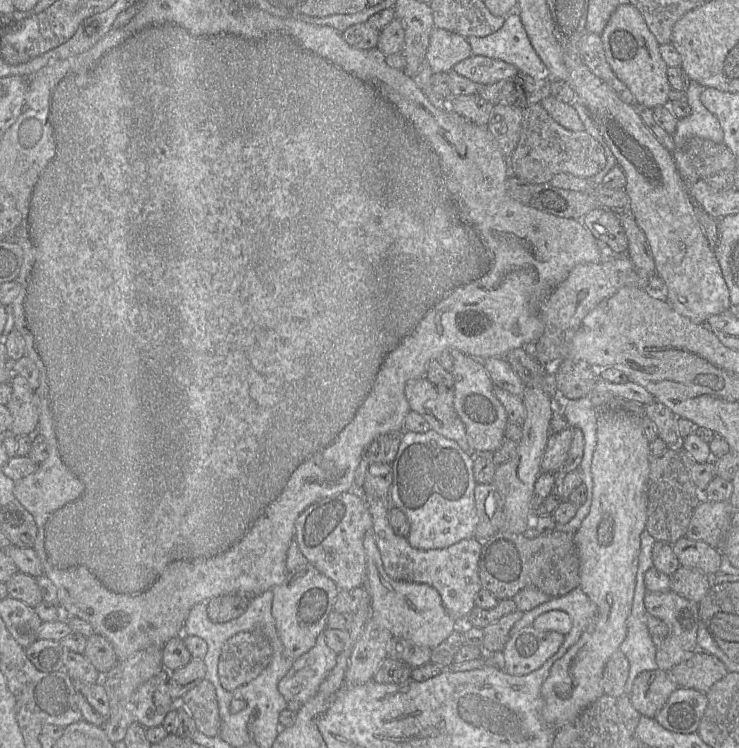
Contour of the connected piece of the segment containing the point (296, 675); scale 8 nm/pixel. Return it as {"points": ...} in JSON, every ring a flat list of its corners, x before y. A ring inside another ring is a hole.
{"points":[[321,632,315,645,294,660,291,668,278,683,278,691,288,701,307,702,318,691,326,675,336,665,337,653,326,643,325,633]]}

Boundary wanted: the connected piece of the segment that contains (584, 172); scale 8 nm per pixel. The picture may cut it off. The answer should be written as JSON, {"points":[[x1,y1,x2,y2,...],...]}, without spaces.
{"points":[[541,103,524,108,522,130,518,144,509,157,510,172,530,183,550,182,558,173,570,173,591,179,606,164,601,144,586,130,572,131,556,122]]}

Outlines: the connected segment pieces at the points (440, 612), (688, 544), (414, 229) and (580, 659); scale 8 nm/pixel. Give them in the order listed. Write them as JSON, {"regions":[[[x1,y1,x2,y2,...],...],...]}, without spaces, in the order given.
{"regions":[[[373,530,364,536,367,576,365,587,371,599,371,618,388,629,394,637,433,649,444,641,464,621,455,621,443,606,439,592,425,583,399,581,384,570,379,547]],[[683,536,672,545,672,549,680,566,699,569,708,576,719,571,722,562,721,550,703,541]],[[168,24,168,25,162,25,162,26,151,26,151,27,148,27,148,28,145,28,145,29,143,29,143,30,141,30,141,31,139,31,139,32,137,32,137,33,135,33,135,34,134,34,134,35,132,35,132,36,131,36,131,37,129,37,129,38,128,38,128,39,127,39,127,40,126,40,126,41,124,41,124,42,123,42,123,43,122,43,122,44,120,44,120,45,119,45,119,46,117,46,117,47,115,47,115,48,113,48,113,49,112,49,112,50,110,50,110,51,109,51,109,52,107,52,107,53,106,53,106,54,105,54,105,55,104,55,104,56,103,56,103,57,102,57,102,58,101,58,101,59,100,59,100,60,99,60,99,61,98,61,98,62,97,62,97,63,96,63,96,65,95,65,95,66,94,66,94,67,93,67,93,68,92,68,92,69,90,69,90,70,89,70,89,71,88,71,88,72,86,72,86,73,73,73,73,72,66,72,66,71,67,71,67,70,68,70,68,67,69,67,69,65,70,65,70,64,71,64,71,63,72,63,72,61,73,61,73,60,75,60,75,59,77,59,77,58,78,58,78,57,79,57,79,56,81,56,81,55,82,55,82,54,85,54,85,53,86,53,86,52,88,52,88,51,90,51,90,49,89,49,89,50,87,50,87,51,85,51,85,52,83,52,83,53,80,53,80,54,77,54,77,55,75,55,75,56,72,56,72,57,69,57,69,58,66,58,66,59,63,59,63,60,57,60,57,61,54,61,54,62,52,62,52,63,51,63,51,66,56,66,56,67,55,67,55,68,54,68,54,69,53,69,53,70,49,70,49,74,48,74,48,75,47,75,47,76,50,76,50,80,49,80,49,81,48,81,48,83,47,83,47,85,49,85,49,86,51,86,51,88,52,88,52,89,51,89,51,92,50,92,50,97,51,97,51,100,50,100,50,119,51,119,51,121,52,121,52,123,53,123,53,125,54,125,54,128,55,128,55,133,56,133,56,135,55,135,55,142,56,142,56,146,55,146,55,148,56,148,56,152,55,152,55,155,54,155,54,157,53,157,53,159,52,159,52,160,51,160,51,162,50,162,50,163,49,163,49,164,48,164,48,166,47,166,47,167,46,167,46,169,45,169,45,170,44,170,44,172,43,172,43,173,42,173,42,174,41,174,41,176,40,176,40,177,39,177,39,179,38,179,38,181,37,181,37,182,36,182,36,184,35,184,35,187,34,187,34,190,33,190,33,193,32,193,32,197,31,197,31,199,30,199,30,202,29,202,29,234,30,234,30,237,31,237,31,240,32,240,32,242,33,242,33,244,34,244,34,247,35,247,35,249,36,249,36,260,35,260,35,264,34,264,34,267,33,267,33,269,32,269,32,273,31,273,31,274,30,274,30,276,29,276,29,286,28,286,28,287,27,287,27,288,26,288,26,289,27,289,27,296,26,296,26,297,25,297,25,303,24,303,24,310,25,310,25,314,26,314,26,320,27,320,27,324,28,324,28,326,29,326,29,328,30,328,30,330,31,330,31,331,32,331,32,332,33,332,33,336,34,336,34,337,35,337,35,338,36,338,36,340,37,340,37,341,38,341,38,343,39,343,39,346,40,346,40,355,41,355,41,356,42,356,42,359,43,359,43,363,44,363,44,366,45,366,45,371,46,371,46,376,47,376,47,380,48,380,48,385,49,385,49,397,50,397,50,407,51,407,51,410,52,410,52,412,53,412,53,414,54,414,54,417,55,417,55,420,56,420,56,438,57,438,57,441,58,441,58,448,59,448,59,453,60,453,60,456,61,456,61,459,62,459,62,461,63,461,63,462,64,462,64,464,65,464,65,465,66,465,66,466,67,466,67,467,68,467,68,468,69,468,69,469,70,469,70,470,71,470,71,471,72,471,72,472,73,472,73,473,74,473,74,474,75,474,75,475,76,475,76,476,77,476,77,477,78,477,78,478,79,478,79,479,80,479,80,480,81,480,81,481,82,481,82,482,83,482,83,484,84,484,84,487,85,487,85,489,84,489,84,492,83,492,83,494,82,494,82,495,81,495,81,496,80,496,80,497,79,497,79,498,78,498,78,499,76,499,76,500,74,500,74,501,71,501,71,502,69,502,69,503,67,503,67,504,65,504,65,505,64,505,64,506,63,506,63,507,61,507,61,508,59,508,59,509,58,509,58,510,56,510,56,511,55,511,55,512,53,512,53,513,52,513,52,514,51,514,51,515,50,515,50,516,48,516,48,517,47,517,47,518,46,518,46,521,45,521,45,523,44,523,44,525,43,525,43,526,39,526,39,527,37,527,37,536,36,536,36,540,35,540,35,542,34,542,34,545,33,545,33,547,32,547,32,548,33,548,33,549,34,549,34,550,35,550,35,552,36,552,36,554,37,554,37,556,38,556,38,557,39,557,39,559,40,559,40,561,41,561,41,564,42,564,42,567,43,567,43,573,44,573,44,574,43,574,43,575,45,575,45,576,47,576,47,577,48,577,48,578,49,578,49,579,51,579,51,567,52,567,52,569,55,569,55,573,56,573,56,570,59,570,59,569,58,569,58,568,68,568,68,567,72,567,72,566,84,566,84,567,86,567,86,568,87,568,87,569,89,569,89,570,90,570,90,571,91,571,91,572,92,572,92,573,93,573,93,574,94,574,94,575,95,575,95,576,96,576,96,577,97,577,97,578,98,578,98,579,99,579,99,580,100,580,100,582,101,582,101,583,102,583,102,584,103,584,103,585,104,585,104,586,105,586,105,587,106,587,106,588,107,588,107,589,109,589,109,590,111,590,111,591,113,591,113,592,115,592,115,593,118,593,118,594,126,594,126,595,137,595,137,594,140,594,140,593,142,593,142,592,144,592,144,591,146,591,146,590,147,590,147,589,148,589,148,588,149,588,149,587,150,587,150,586,151,586,151,585,152,585,152,584,153,584,153,583,154,583,154,582,155,582,155,581,156,581,156,580,157,580,157,578,158,578,158,577,159,577,159,576,160,576,160,574,161,574,161,573,162,573,162,572,163,572,163,571,164,571,164,570,165,570,165,569,166,569,166,568,167,568,167,567,168,567,168,566,169,566,169,565,170,565,170,564,171,564,171,563,173,563,173,562,175,562,175,561,179,561,179,560,193,560,193,559,199,559,199,558,209,558,209,557,213,557,213,556,216,556,216,555,219,555,219,554,221,554,221,553,223,553,223,552,225,552,225,551,226,551,226,550,228,550,228,549,229,549,229,548,231,548,231,547,232,547,232,546,233,546,233,545,234,545,234,544,236,544,236,543,237,543,237,542,238,542,238,541,239,541,239,540,240,540,240,539,241,539,241,538,242,538,242,537,243,537,243,536,244,536,244,535,245,535,245,534,246,534,246,533,247,533,247,532,248,532,248,530,249,530,249,529,250,529,250,527,251,527,251,526,252,526,252,525,253,525,253,524,254,524,254,522,255,522,255,521,256,521,256,520,257,520,257,519,258,519,258,518,259,518,259,517,260,517,260,515,261,515,261,514,262,514,262,513,263,513,263,512,264,512,264,511,265,511,265,509,266,509,266,508,267,508,267,507,268,507,268,506,269,506,269,505,270,505,270,504,271,504,271,503,272,503,272,502,273,502,273,501,274,501,274,500,275,500,275,499,276,499,276,498,277,498,277,497,278,497,278,496,279,496,279,495,280,495,280,493,281,493,281,492,282,492,282,490,283,490,283,488,284,488,284,487,285,487,285,485,286,485,286,483,287,483,287,481,288,481,288,479,289,479,289,477,290,477,290,476,291,476,291,474,292,474,292,473,293,473,293,472,294,472,294,470,295,470,295,469,296,469,296,468,297,468,297,467,298,467,298,466,299,466,299,465,300,465,300,464,301,464,301,463,302,463,302,462,304,462,304,461,305,461,305,460,306,460,306,459,308,459,308,458,309,458,309,457,311,457,311,456,313,456,313,455,314,455,314,454,316,454,316,453,318,453,318,452,319,452,319,451,321,451,321,450,322,450,322,449,324,449,324,448,325,448,325,447,327,447,327,446,328,446,328,445,330,445,330,444,331,444,331,443,332,443,332,442,333,442,333,441,334,441,334,440,335,440,335,439,336,439,336,437,337,437,337,436,338,436,338,434,339,434,339,433,340,433,340,432,341,432,341,431,342,431,342,430,343,430,343,429,344,429,344,428,345,428,345,427,346,427,346,425,347,425,347,424,348,424,348,423,349,423,349,422,350,422,350,421,351,421,351,420,352,420,352,418,353,418,353,417,354,417,354,415,355,415,355,413,356,413,356,412,357,412,357,410,358,410,358,409,359,409,359,407,360,407,360,406,361,406,361,405,362,405,362,403,363,403,363,402,364,402,364,401,365,401,365,399,366,399,366,398,367,398,367,397,368,397,368,395,369,395,369,394,370,394,370,392,371,392,371,390,372,390,372,388,373,388,373,384,374,384,374,382,375,382,375,380,376,380,376,377,377,377,377,375,378,375,378,372,379,372,379,370,380,370,380,368,381,368,381,366,382,366,382,364,383,364,383,362,384,362,384,360,385,360,385,358,386,358,386,357,387,357,387,356,388,356,388,355,389,355,389,353,391,353,391,352,392,352,392,351,393,351,393,350,395,350,395,349,396,349,396,348,397,348,397,347,398,347,398,346,399,346,399,344,400,344,400,343,401,343,401,342,402,342,402,340,403,340,403,339,404,339,404,338,405,338,405,337,407,337,407,336,408,336,408,335,410,335,410,334,411,334,411,333,412,333,412,332,413,332,413,331,414,331,414,330,415,330,415,328,416,328,416,327,417,327,417,326,418,326,418,324,419,324,419,323,420,323,420,322,421,322,421,320,422,320,422,319,423,319,423,318,424,318,424,316,425,316,425,315,426,315,426,314,427,314,427,312,428,312,428,311,429,311,429,310,430,310,430,309,432,309,432,308,433,308,433,307,434,307,434,306,435,306,435,305,436,305,436,304,437,304,437,303,439,303,439,302,440,302,440,301,441,301,441,300,442,300,442,299,443,299,443,298,444,298,444,297,445,297,445,296,447,296,447,295,448,295,448,294,449,294,449,293,450,293,450,292,451,292,451,291,452,291,452,290,454,290,454,289,455,289,455,288,457,288,457,287,460,287,460,286,463,286,463,285,467,285,467,284,469,284,469,283,472,283,472,282,474,282,474,281,476,281,476,280,478,280,478,279,479,279,479,278,481,278,481,277,482,277,482,276,483,276,483,275,484,275,484,274,485,274,485,273,486,273,486,272,488,272,488,271,489,271,489,269,490,269,490,264,491,264,491,253,490,253,490,252,489,252,489,251,488,251,488,250,487,250,487,248,486,248,486,247,485,247,485,245,484,245,484,244,483,244,483,242,482,242,482,241,481,241,481,239,480,239,480,238,479,238,479,236,478,236,478,235,477,235,477,233,476,233,476,231,475,231,475,230,474,230,474,228,473,228,473,227,472,227,472,226,471,226,471,225,470,225,470,224,469,224,469,223,468,223,468,222,467,222,467,221,466,221,466,220,465,220,465,219,464,219,464,217,463,217,463,215,462,215,462,213,461,213,461,211,460,211,460,209,459,209,459,208,458,208,458,206,457,206,457,203,456,203,456,201,455,201,455,199,454,199,454,198,453,198,453,197,452,197,452,195,451,195,451,194,450,194,450,192,449,192,449,191,448,191,448,189,447,189,447,187,446,187,446,184,445,184,445,179,444,179,444,176,443,176,443,173,442,173,442,169,441,169,441,165,440,165,440,160,439,160,439,158,438,158,438,156,437,156,437,155,436,155,436,154,435,154,435,153,434,153,434,151,433,151,433,150,432,150,432,149,431,149,431,148,430,148,430,146,429,146,429,145,428,145,428,144,427,144,427,143,426,143,426,142,425,142,425,141,423,141,423,140,422,140,422,139,421,139,421,138,420,138,420,137,419,137,419,136,418,136,418,135,417,135,417,133,416,133,416,132,415,132,415,130,414,130,414,129,413,129,413,127,412,127,412,126,411,126,411,125,410,125,410,124,409,124,409,123,408,123,408,122,407,122,407,121,406,121,406,120,405,120,405,119,404,119,404,118,403,118,403,117,402,117,402,116,401,116,401,115,400,115,400,113,399,113,399,112,398,112,398,111,397,111,397,109,396,109,396,108,395,108,395,107,394,107,394,106,393,106,393,105,392,105,392,104,391,104,391,103,390,103,390,102,389,102,389,101,388,101,388,100,387,100,387,99,385,99,385,98,384,98,384,97,383,97,383,96,382,96,382,95,381,95,381,94,380,94,380,93,379,93,379,92,378,92,378,90,377,90,377,89,376,89,376,88,375,88,375,87,373,87,373,86,372,86,372,85,370,85,370,84,368,84,368,83,366,83,366,82,364,82,364,81,362,81,362,80,360,80,360,79,358,79,358,78,357,78,357,77,355,77,355,76,353,76,353,75,351,75,351,74,349,74,349,73,347,73,347,72,345,72,345,71,344,71,344,70,342,70,342,69,341,69,341,68,339,68,339,67,338,67,338,66,336,66,336,65,334,65,334,64,333,64,333,63,331,63,331,62,330,62,330,61,328,61,328,60,326,60,326,59,324,59,324,58,322,58,322,57,320,57,320,56,318,56,318,55,316,55,316,54,314,54,314,53,312,53,312,52,310,52,310,51,308,51,308,50,306,50,306,49,304,49,304,48,302,48,302,47,301,47,301,46,299,46,299,45,298,45,298,44,297,44,297,43,296,43,296,42,295,42,295,41,294,41,294,40,293,40,293,39,292,39,292,38,291,38,291,37,289,37,289,36,287,36,287,35,285,35,285,34,280,34,280,33,274,33,274,34,271,34,271,35,269,35,269,36,268,36,268,37,266,37,266,38,264,38,264,39,262,39,262,40,258,40,258,41,254,41,254,42,253,42,253,41,248,41,248,40,245,40,245,39,243,39,243,38,240,38,240,37,238,37,238,36,234,36,234,35,231,35,231,34,220,34,220,35,212,35,212,36,197,36,197,35,192,35,192,34,191,34,191,33,189,33,189,32,188,32,188,31,187,31,187,30,186,30,186,29,184,29,184,28,182,28,182,27,181,27,181,26,179,26,179,25,175,25,175,24]],[[607,410,607,411,597,411,597,444,593,453,591,472,593,477,593,491,592,491,592,501,590,506,590,511,588,515,584,518,581,523,580,528,574,534,574,542,577,548,579,560,580,560,580,584,579,587,582,591,589,597,589,599,596,605,597,611,593,618,590,620,589,624,583,631,579,640,571,646,567,652,558,659,551,667,550,674,547,679,543,682,541,686,541,695,544,700,544,707,542,710,542,717,544,721,553,729,559,730,566,724,575,720,578,715,587,708,590,704,595,702,601,695,604,694,602,688,602,675,605,665,611,655,616,652,621,643,624,641,627,634,627,618,630,614,634,590,636,584,636,574,638,569,639,554,641,548,640,535,645,529,647,521,647,503,648,503,648,478,650,471,650,442,644,436,644,432,641,426,642,416,637,414,627,412,624,410]]]}

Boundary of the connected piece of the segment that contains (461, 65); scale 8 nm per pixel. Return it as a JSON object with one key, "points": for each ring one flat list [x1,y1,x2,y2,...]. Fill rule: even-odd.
{"points":[[471,55,457,63,452,70,480,85,493,84,520,73,512,64,482,55]]}

